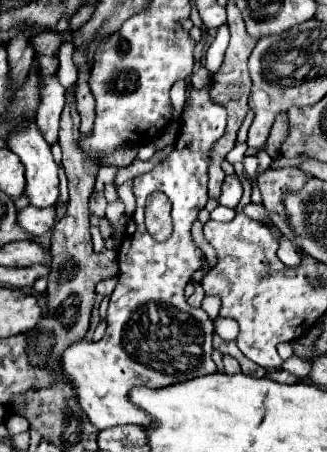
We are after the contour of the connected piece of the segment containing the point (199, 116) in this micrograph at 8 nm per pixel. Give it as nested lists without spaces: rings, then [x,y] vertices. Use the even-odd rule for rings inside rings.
[[[225,24],[217,30],[215,40],[213,40],[213,44],[209,46],[209,50],[205,54],[205,68],[209,70],[209,80],[205,82],[203,88],[187,90],[187,104],[185,104],[185,112],[181,116],[183,126],[179,128],[179,136],[175,140],[173,152],[159,166],[155,166],[151,172],[147,172],[143,176],[137,176],[133,180],[137,210],[131,216],[131,220],[127,222],[125,234],[121,238],[121,246],[117,250],[117,260],[119,260],[119,276],[117,278],[119,278],[119,282],[117,282],[117,286],[111,294],[111,296],[121,296],[121,302],[111,302],[109,304],[109,328],[107,328],[103,340],[99,340],[99,342],[83,340],[79,344],[73,344],[65,350],[65,354],[61,358],[61,372],[71,380],[73,388],[79,396],[81,408],[85,410],[85,414],[89,416],[89,420],[97,428],[111,428],[111,426],[123,426],[123,424],[135,424],[135,426],[151,428],[153,420],[149,420],[149,414],[131,404],[131,400],[129,400],[131,388],[135,388],[135,386],[167,388],[169,384],[179,384],[179,380],[191,380],[191,378],[197,378],[197,376],[207,376],[207,374],[217,372],[217,366],[211,358],[211,352],[213,352],[213,348],[211,348],[213,320],[207,316],[205,310],[191,308],[187,304],[187,298],[185,298],[183,290],[185,290],[187,282],[191,280],[193,272],[203,268],[203,260],[205,260],[201,248],[191,238],[191,226],[197,220],[197,214],[207,204],[209,150],[223,136],[225,124],[227,124],[225,108],[221,104],[217,104],[209,94],[211,88],[213,88],[213,76],[215,76],[215,72],[219,72],[219,68],[223,64],[227,44],[229,44],[229,28]],[[155,190],[167,194],[167,198],[173,206],[171,208],[173,236],[167,242],[157,242],[147,232],[145,220],[143,220],[145,198]]]

